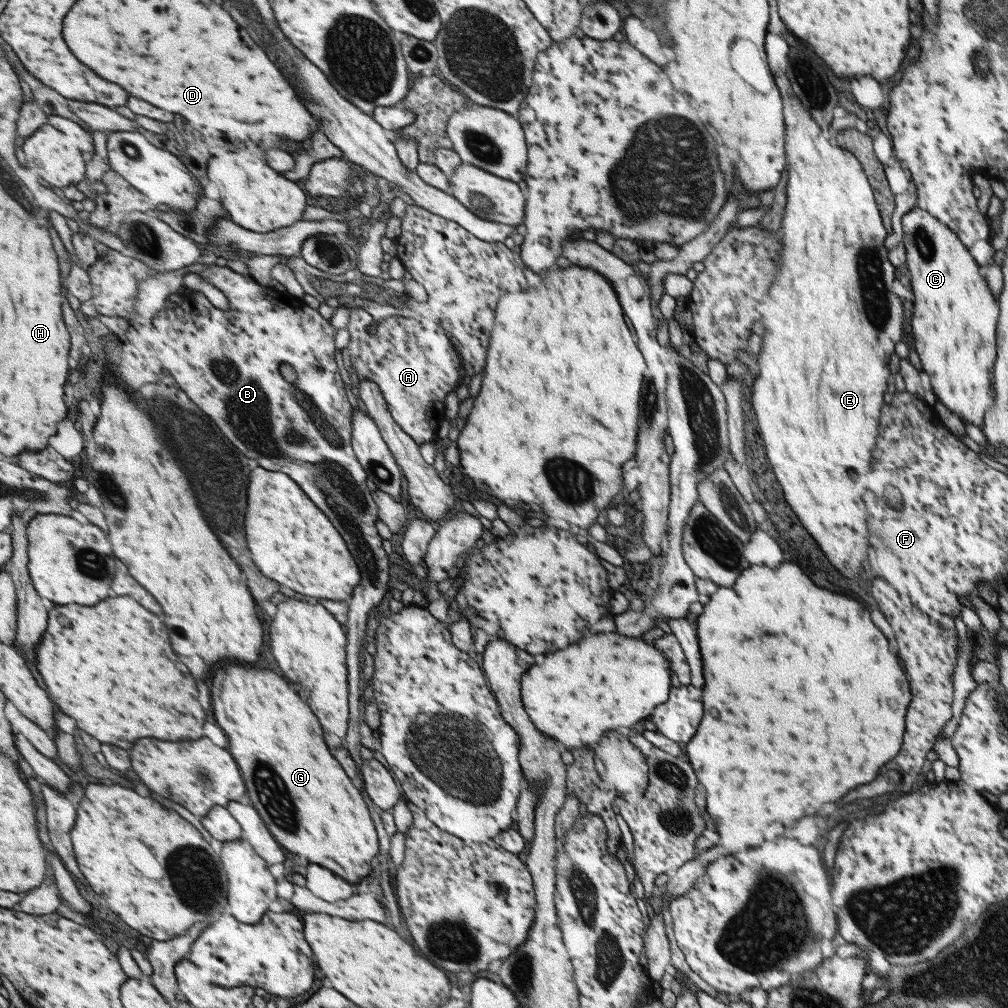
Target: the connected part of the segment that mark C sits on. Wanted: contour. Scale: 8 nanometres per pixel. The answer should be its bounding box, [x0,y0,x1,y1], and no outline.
[901,208,1000,426]

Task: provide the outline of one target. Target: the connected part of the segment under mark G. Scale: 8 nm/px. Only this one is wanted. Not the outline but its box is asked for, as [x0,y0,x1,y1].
[214,664,378,882]

